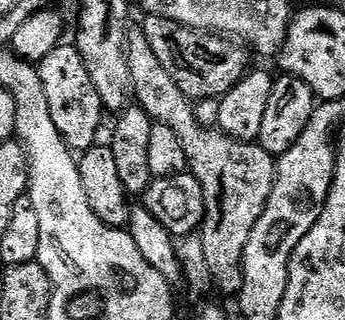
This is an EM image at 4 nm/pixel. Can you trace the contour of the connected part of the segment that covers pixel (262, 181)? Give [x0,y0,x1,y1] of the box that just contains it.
[126,29,275,297]

